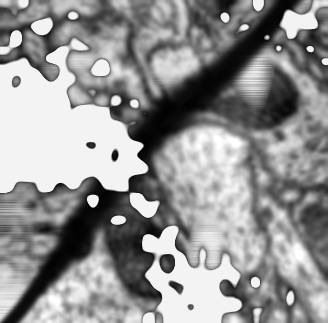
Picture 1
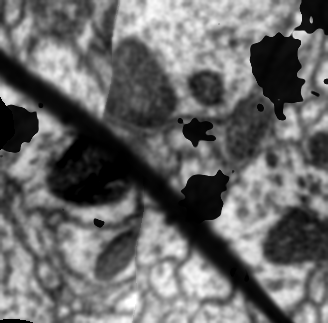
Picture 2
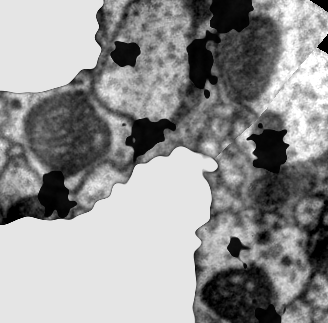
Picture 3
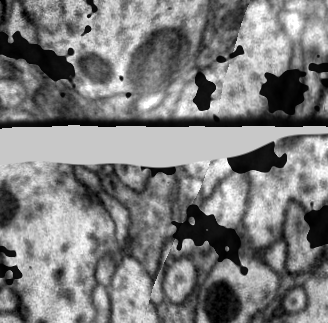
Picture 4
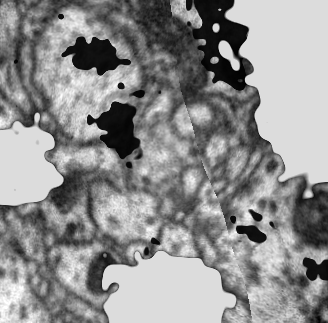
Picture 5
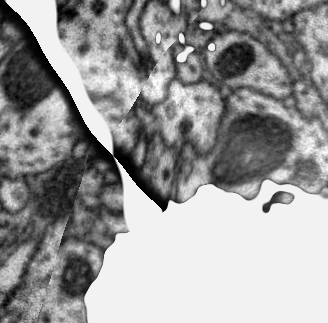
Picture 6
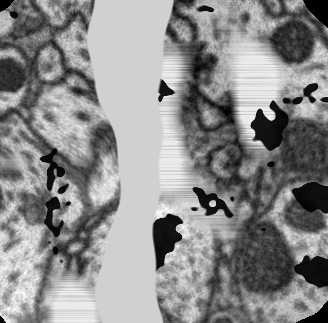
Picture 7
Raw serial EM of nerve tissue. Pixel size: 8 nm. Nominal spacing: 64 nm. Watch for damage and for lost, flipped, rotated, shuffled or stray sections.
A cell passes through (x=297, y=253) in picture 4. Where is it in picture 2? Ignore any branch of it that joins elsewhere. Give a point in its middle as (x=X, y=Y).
(x=35, y=238)

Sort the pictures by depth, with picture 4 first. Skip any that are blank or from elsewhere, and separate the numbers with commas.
4, 7, 5, 6, 2, 3, 1

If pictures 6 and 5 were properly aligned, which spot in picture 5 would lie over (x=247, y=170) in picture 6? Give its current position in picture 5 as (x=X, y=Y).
(x=69, y=173)

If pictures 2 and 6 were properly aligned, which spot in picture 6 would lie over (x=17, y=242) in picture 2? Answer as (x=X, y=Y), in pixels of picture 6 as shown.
(x=327, y=87)

